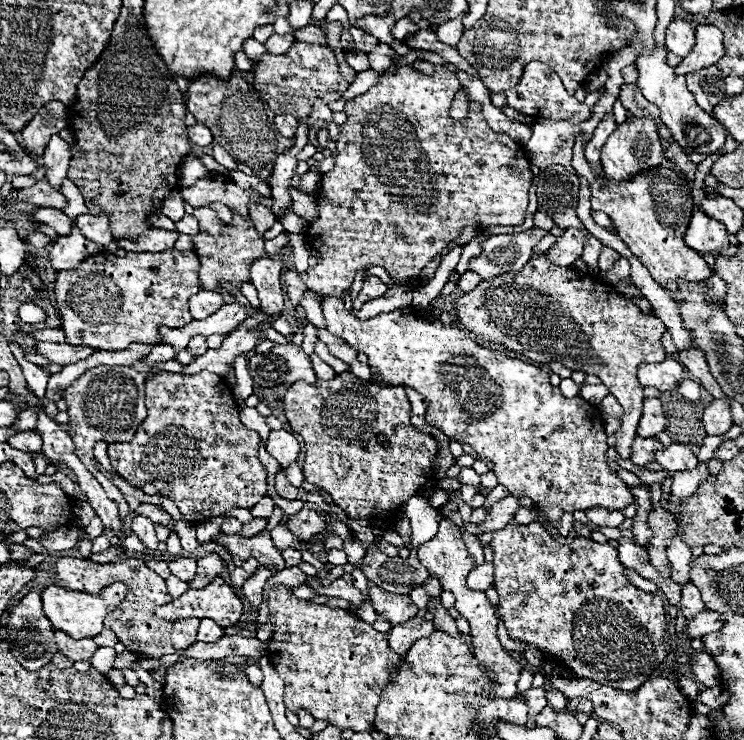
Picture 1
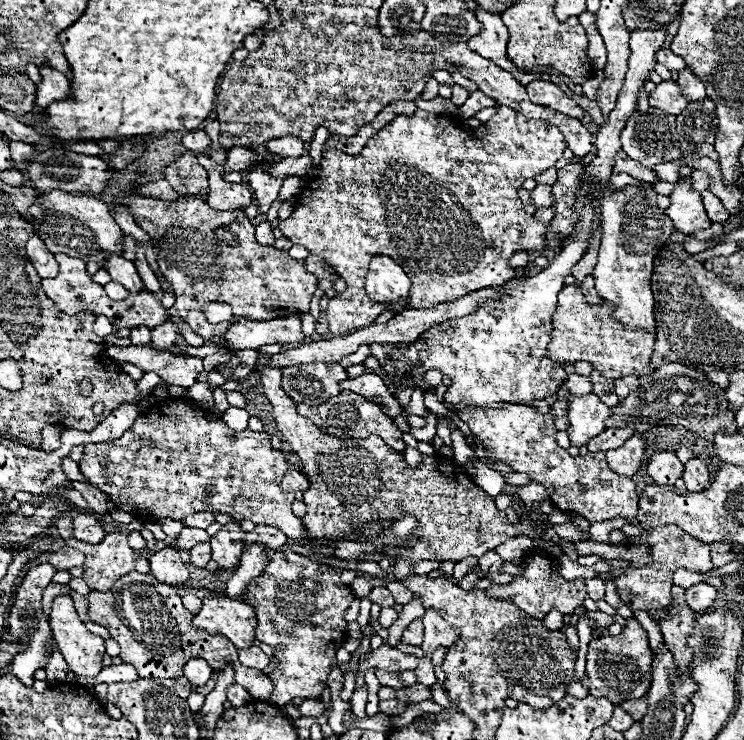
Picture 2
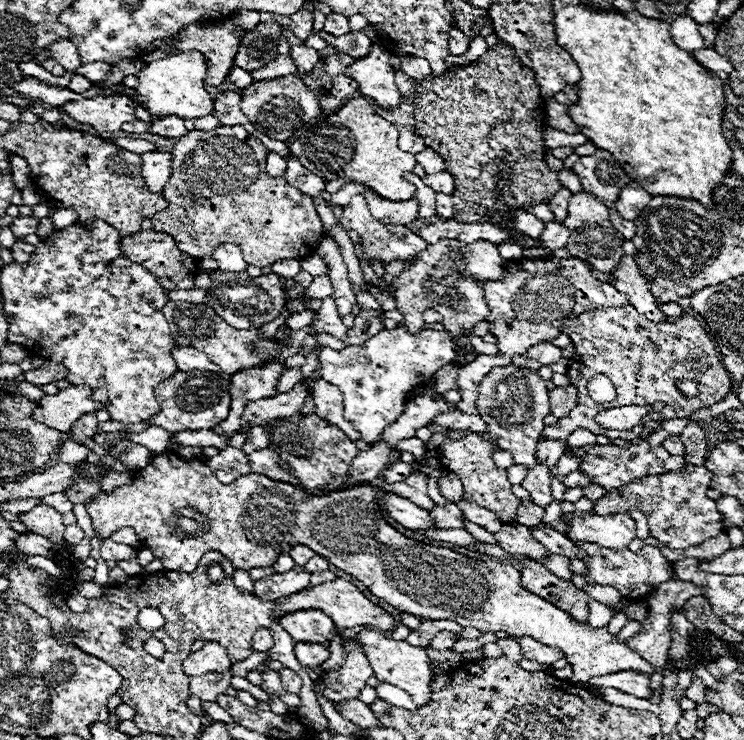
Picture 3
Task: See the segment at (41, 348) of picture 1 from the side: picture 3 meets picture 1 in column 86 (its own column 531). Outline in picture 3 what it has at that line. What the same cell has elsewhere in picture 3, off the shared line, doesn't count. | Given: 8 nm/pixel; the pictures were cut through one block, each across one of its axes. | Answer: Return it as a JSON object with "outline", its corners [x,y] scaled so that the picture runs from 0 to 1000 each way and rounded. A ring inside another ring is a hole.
{"outline":[[[726,462],[723,468],[715,468],[707,481],[720,484],[726,492],[745,492],[755,484],[755,470],[745,468],[742,462]]]}

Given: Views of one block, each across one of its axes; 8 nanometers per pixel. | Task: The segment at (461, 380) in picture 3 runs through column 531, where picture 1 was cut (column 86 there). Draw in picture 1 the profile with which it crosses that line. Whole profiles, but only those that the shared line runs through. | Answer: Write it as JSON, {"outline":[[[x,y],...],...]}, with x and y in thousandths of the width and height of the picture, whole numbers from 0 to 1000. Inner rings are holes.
{"outline":[[[137,341],[129,343],[126,351],[116,351],[110,364],[85,365],[77,368],[75,411],[83,424],[83,446],[89,449],[89,462],[97,468],[121,468],[126,473],[167,473],[175,465],[215,465],[212,462],[212,443],[242,443],[250,441],[255,430],[253,405],[269,392],[266,378],[269,351],[263,341],[172,341],[167,349],[156,343]]]}

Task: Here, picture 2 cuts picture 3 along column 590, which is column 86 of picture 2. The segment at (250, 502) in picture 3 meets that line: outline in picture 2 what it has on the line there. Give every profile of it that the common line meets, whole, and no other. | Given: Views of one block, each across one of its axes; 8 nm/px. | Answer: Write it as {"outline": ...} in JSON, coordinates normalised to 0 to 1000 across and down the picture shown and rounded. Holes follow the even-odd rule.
{"outline":[[[75,805],[73,816],[70,816],[70,827],[67,827],[67,849],[70,849],[70,859],[78,870],[78,878],[83,881],[83,886],[89,889],[94,905],[102,914],[116,914],[116,916],[126,916],[134,905],[137,905],[137,886],[140,886],[140,865],[124,854],[116,851],[116,846],[110,843],[110,838],[102,830],[99,814],[94,805]]]}

